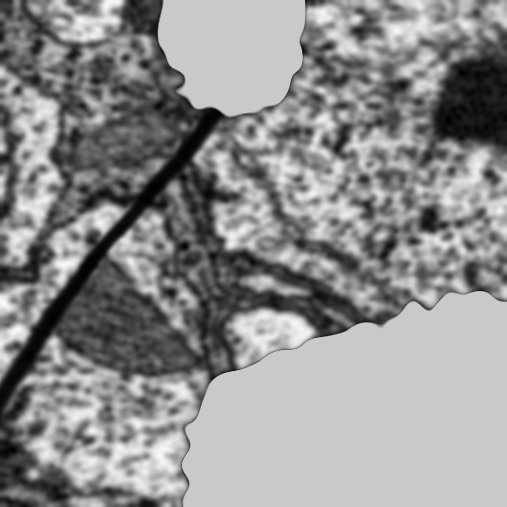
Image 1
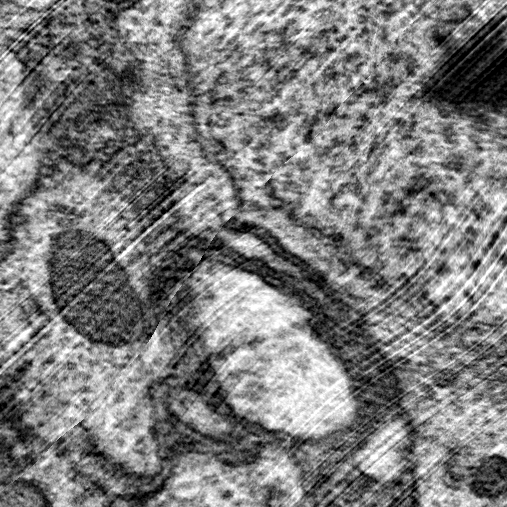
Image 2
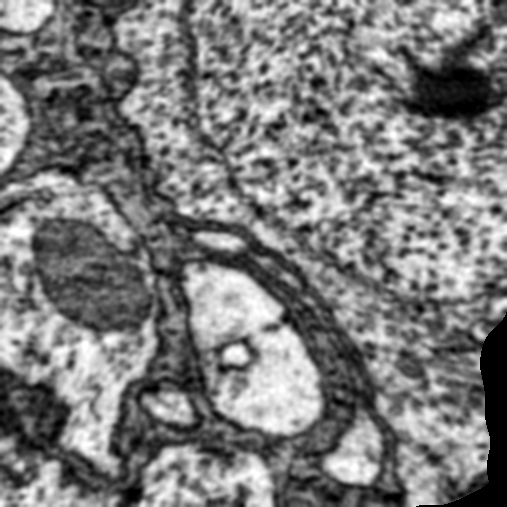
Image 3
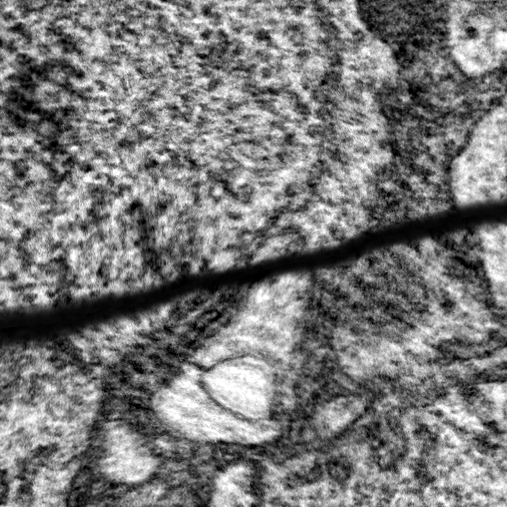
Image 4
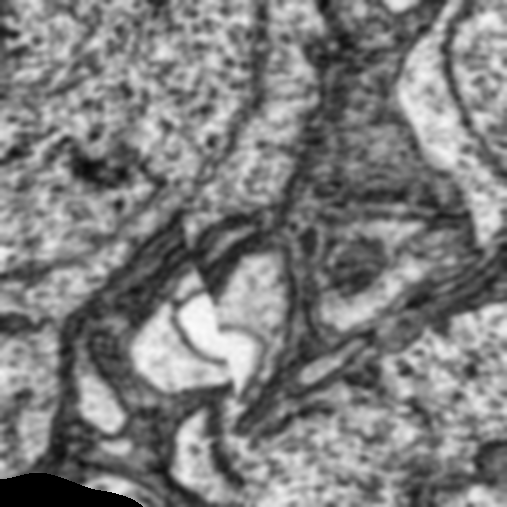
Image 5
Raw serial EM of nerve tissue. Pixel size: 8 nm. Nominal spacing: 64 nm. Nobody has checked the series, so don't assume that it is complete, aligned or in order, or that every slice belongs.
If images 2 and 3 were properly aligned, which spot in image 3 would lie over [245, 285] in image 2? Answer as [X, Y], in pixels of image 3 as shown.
[238, 282]

